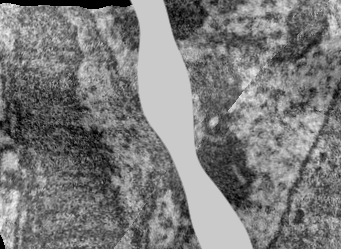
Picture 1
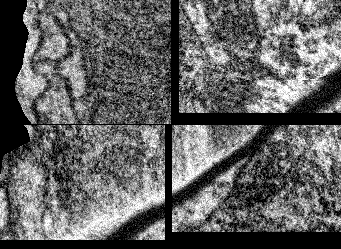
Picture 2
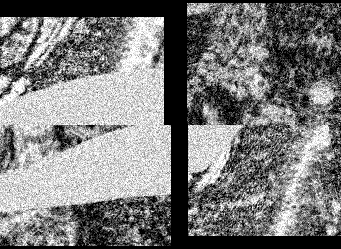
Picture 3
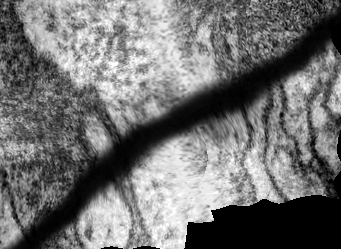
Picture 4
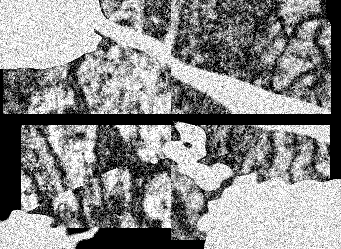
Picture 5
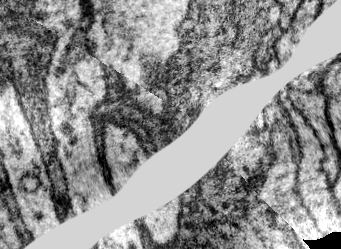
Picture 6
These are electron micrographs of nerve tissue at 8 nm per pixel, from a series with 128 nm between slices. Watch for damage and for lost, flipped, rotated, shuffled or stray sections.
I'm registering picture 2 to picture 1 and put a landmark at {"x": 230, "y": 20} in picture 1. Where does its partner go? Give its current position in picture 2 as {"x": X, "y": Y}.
{"x": 287, "y": 48}

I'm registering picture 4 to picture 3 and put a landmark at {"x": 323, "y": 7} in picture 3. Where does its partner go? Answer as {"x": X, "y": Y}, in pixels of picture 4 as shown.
{"x": 44, "y": 182}

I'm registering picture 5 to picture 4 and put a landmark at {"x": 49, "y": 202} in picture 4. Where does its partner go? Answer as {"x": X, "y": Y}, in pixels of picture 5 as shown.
{"x": 34, "y": 174}

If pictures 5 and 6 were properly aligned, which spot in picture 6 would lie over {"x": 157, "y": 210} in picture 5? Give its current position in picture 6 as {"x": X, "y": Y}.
{"x": 148, "y": 222}

